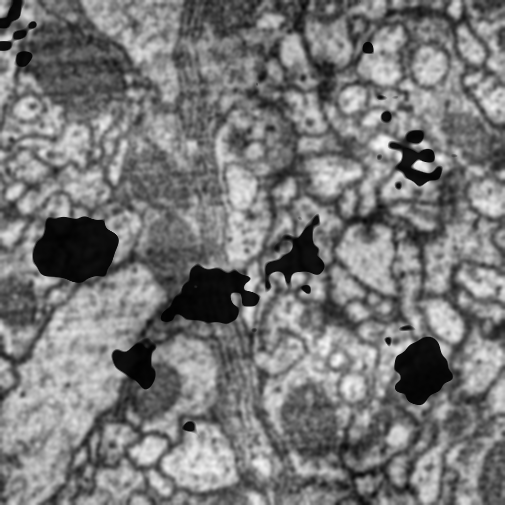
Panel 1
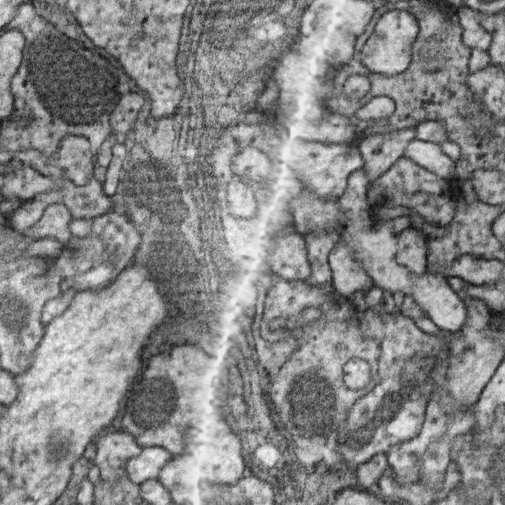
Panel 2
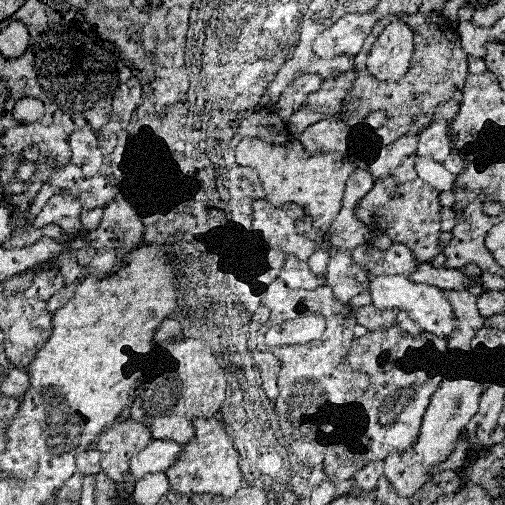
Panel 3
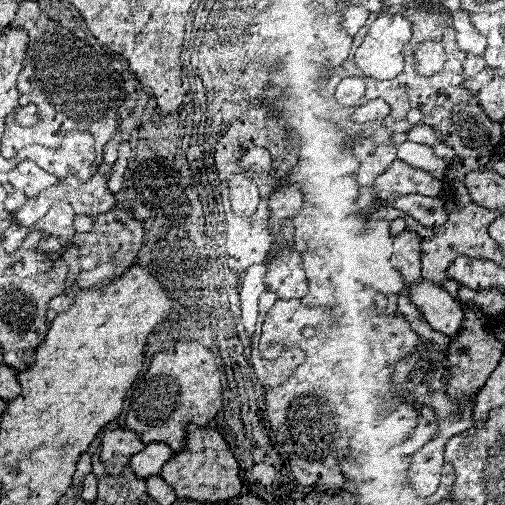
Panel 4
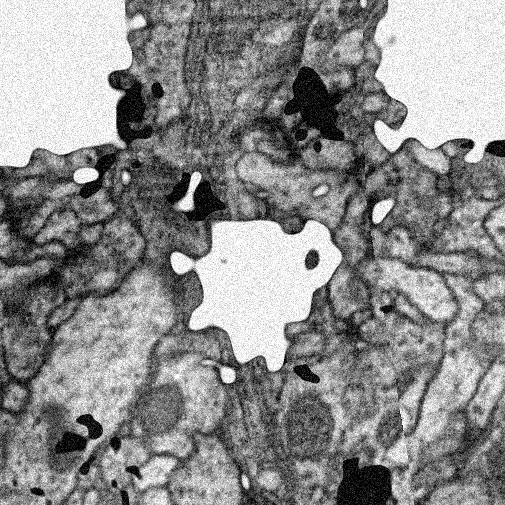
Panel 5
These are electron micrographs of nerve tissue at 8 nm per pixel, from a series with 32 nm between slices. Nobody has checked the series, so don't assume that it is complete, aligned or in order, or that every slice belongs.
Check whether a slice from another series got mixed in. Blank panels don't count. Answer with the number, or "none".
none

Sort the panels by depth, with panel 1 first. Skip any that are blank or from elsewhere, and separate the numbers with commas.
1, 4, 2, 5, 3

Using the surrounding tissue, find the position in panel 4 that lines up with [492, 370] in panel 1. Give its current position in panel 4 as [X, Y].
[491, 362]

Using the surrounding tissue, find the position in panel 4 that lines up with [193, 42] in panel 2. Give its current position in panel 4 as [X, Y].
[198, 39]

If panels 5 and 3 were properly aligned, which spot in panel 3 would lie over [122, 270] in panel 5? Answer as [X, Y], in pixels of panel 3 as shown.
[120, 254]

